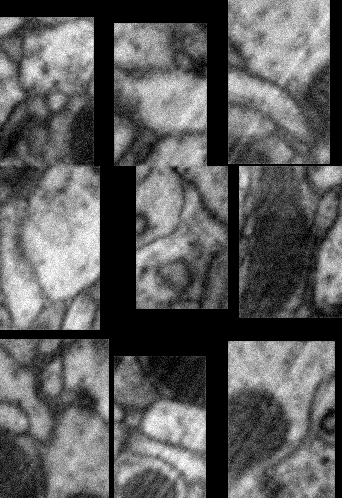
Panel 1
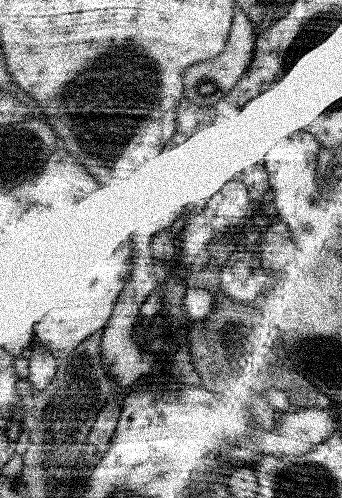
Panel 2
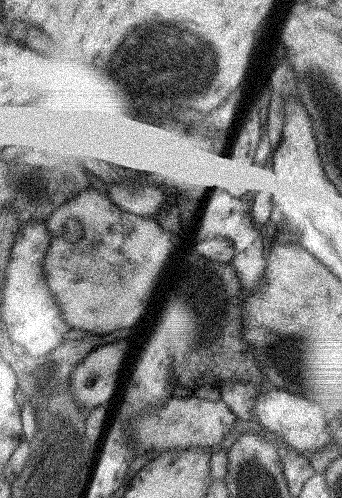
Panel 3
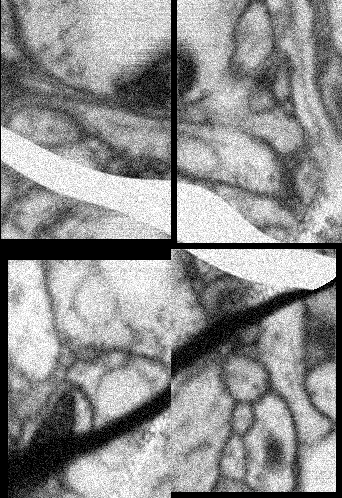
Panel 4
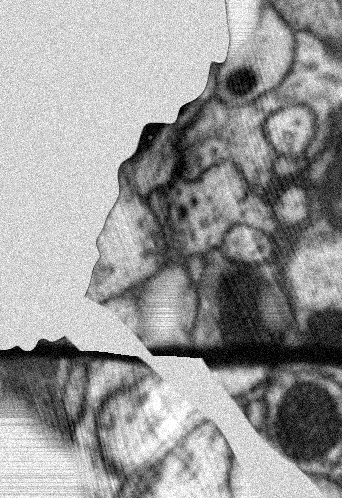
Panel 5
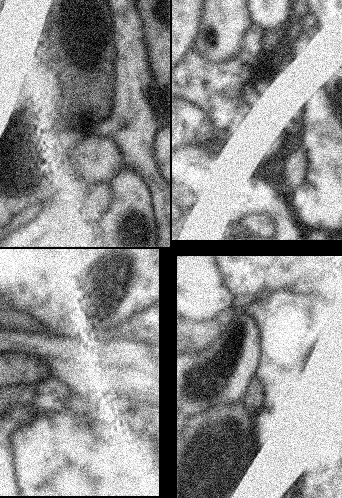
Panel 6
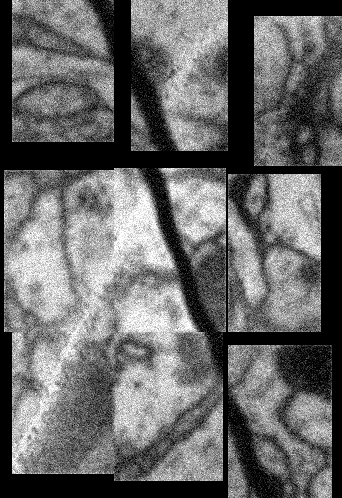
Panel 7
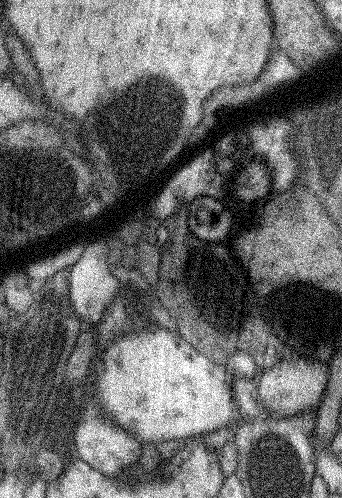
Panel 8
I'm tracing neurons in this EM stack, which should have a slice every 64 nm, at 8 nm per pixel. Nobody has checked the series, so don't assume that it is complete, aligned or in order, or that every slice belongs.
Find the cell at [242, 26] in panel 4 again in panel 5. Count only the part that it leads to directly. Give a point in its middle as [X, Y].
[253, 67]

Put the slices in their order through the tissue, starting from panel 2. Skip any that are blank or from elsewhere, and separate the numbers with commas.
2, 8, 5, 1, 3, 7, 6, 4

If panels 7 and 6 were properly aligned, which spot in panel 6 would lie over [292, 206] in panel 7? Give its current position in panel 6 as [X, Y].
[331, 188]

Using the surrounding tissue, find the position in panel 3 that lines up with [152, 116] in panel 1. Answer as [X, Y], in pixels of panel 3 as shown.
[135, 448]

